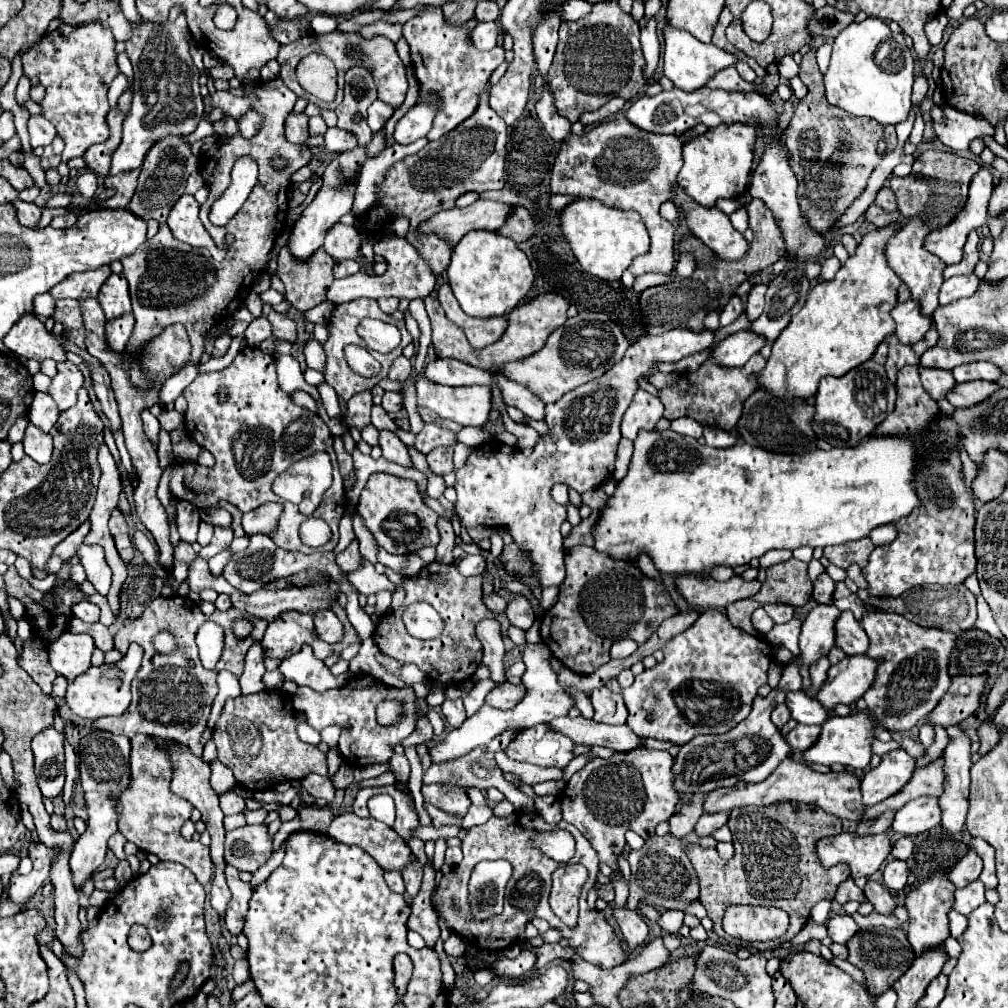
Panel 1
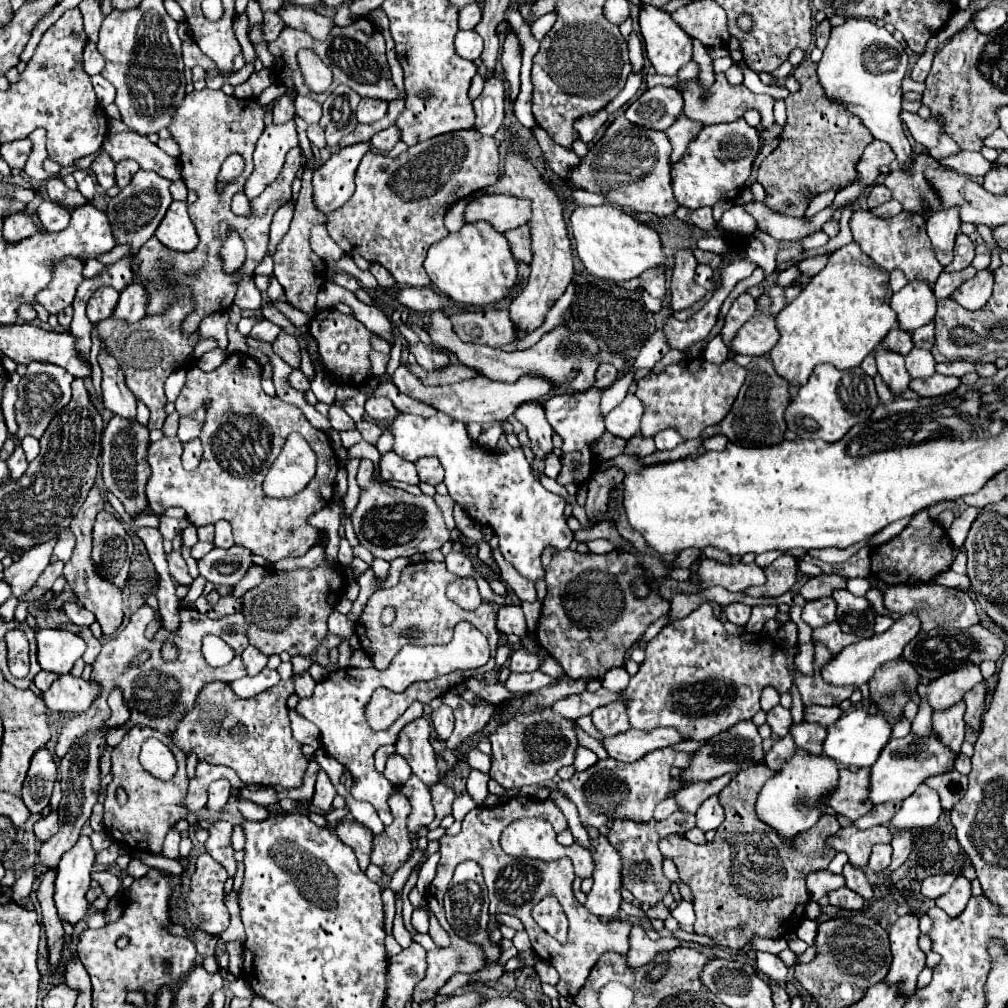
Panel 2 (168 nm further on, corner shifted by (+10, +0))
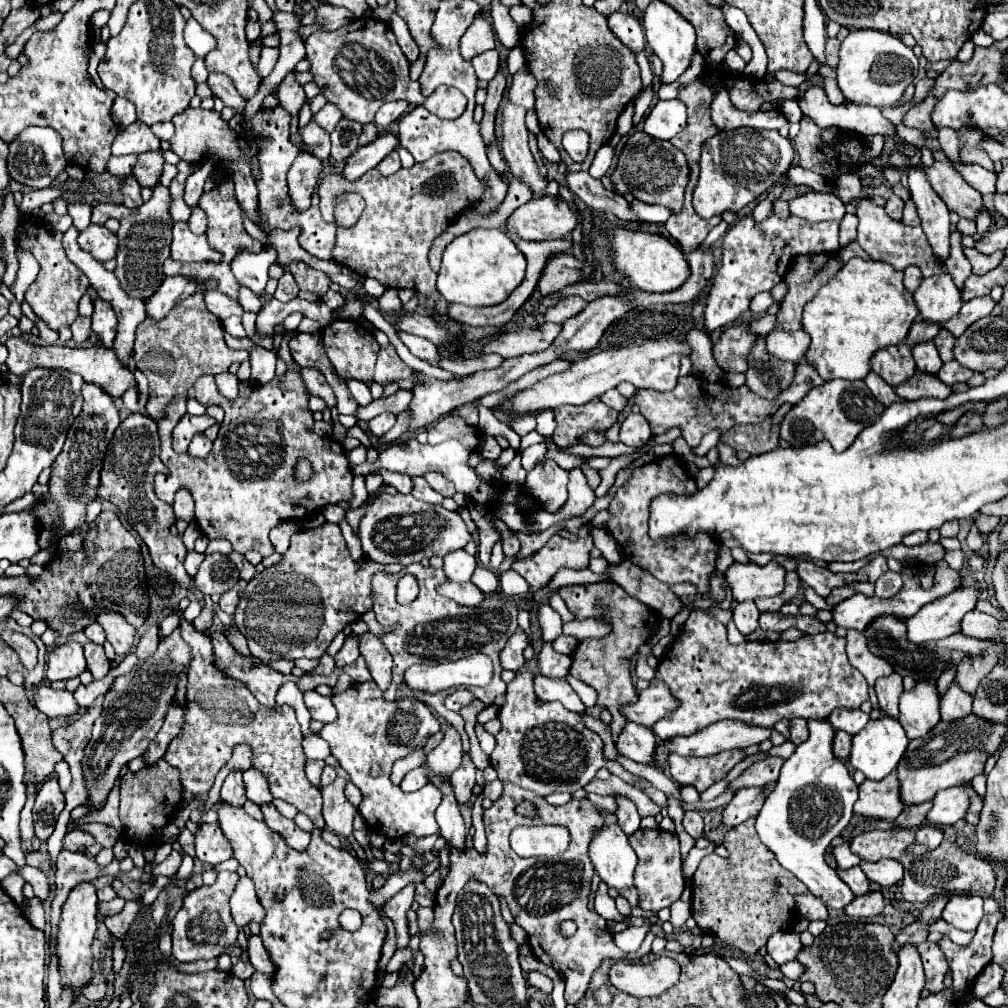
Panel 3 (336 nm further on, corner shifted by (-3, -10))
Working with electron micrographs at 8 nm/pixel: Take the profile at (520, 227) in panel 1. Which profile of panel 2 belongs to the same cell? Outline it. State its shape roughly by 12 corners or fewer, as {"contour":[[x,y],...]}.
{"contour":[[528,227],[504,233],[516,259],[530,263]]}

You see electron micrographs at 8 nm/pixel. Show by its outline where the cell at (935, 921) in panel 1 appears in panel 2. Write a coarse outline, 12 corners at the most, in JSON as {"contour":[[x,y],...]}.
{"contour":[[918,915],[898,917],[890,927],[892,965],[886,983],[900,983],[904,995],[916,991],[926,967],[918,945]]}

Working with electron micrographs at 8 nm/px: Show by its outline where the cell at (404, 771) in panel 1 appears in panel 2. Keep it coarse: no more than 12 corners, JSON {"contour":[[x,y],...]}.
{"contour":[[390,795],[392,825],[376,835],[371,863],[394,875],[412,851],[410,803]]}

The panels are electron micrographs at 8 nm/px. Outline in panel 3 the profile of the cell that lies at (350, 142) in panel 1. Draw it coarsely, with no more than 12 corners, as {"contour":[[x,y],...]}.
{"contour":[[313,119],[297,129],[303,151],[329,159],[329,133]]}

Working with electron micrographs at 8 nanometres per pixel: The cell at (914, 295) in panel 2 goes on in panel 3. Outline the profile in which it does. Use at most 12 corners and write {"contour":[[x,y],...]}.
{"contour":[[951,275],[921,281],[915,303],[921,319],[945,323],[963,299]]}

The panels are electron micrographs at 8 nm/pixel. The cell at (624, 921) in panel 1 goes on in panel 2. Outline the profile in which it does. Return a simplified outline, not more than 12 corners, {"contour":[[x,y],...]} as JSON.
{"contour":[[602,835],[594,845],[594,887],[586,909],[620,915],[620,855]]}

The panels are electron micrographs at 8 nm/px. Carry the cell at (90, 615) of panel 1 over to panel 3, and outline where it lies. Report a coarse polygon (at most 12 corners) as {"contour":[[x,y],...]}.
{"contour":[[91,623],[85,629],[89,641],[103,645],[105,635],[99,623]]}

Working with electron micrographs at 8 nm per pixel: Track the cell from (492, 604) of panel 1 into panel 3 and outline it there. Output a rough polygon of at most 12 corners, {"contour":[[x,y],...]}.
{"contour":[[445,579],[439,595],[459,605],[475,607],[483,601],[483,591],[471,581],[455,583]]}

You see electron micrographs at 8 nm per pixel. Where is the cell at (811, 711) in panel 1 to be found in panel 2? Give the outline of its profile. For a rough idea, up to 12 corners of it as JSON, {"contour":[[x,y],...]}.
{"contour":[[810,705],[804,721],[832,725],[842,711],[838,707]]}

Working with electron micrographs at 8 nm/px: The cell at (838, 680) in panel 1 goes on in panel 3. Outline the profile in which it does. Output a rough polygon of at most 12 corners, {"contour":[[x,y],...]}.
{"contour":[[963,585],[907,619],[919,645],[959,633],[981,587]]}

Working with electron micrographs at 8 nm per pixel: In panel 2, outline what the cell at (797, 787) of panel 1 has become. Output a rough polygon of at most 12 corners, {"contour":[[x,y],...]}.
{"contour":[[840,769],[838,787],[822,797],[850,821],[872,809],[868,769]]}

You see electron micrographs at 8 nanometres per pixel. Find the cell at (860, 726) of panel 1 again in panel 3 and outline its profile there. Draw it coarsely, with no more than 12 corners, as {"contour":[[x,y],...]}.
{"contour":[[897,719],[853,735],[849,763],[867,779],[895,771],[909,739]]}

